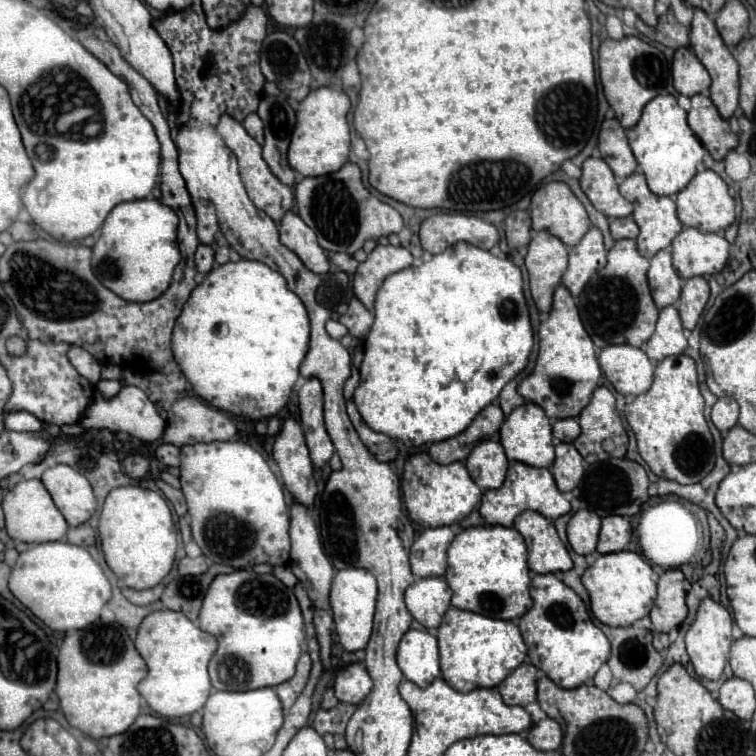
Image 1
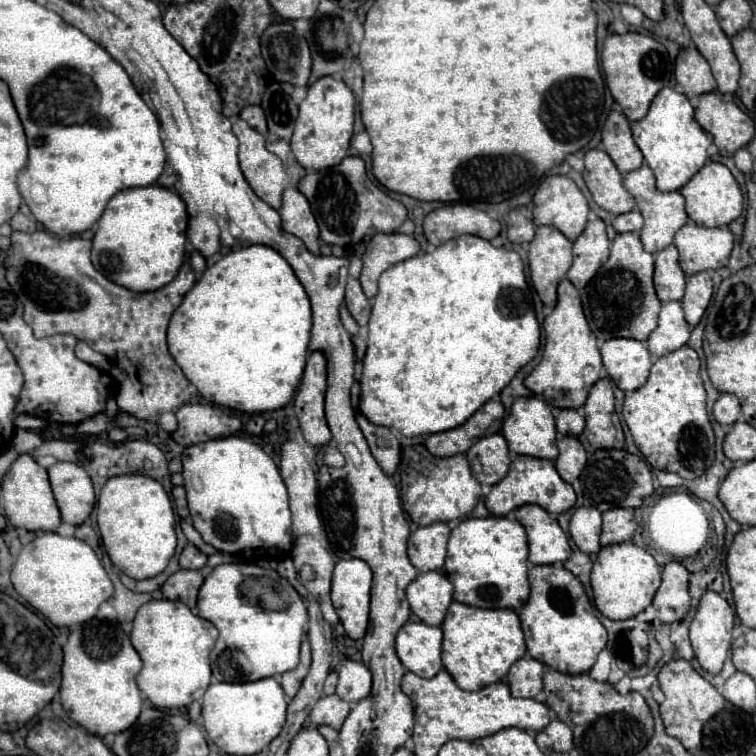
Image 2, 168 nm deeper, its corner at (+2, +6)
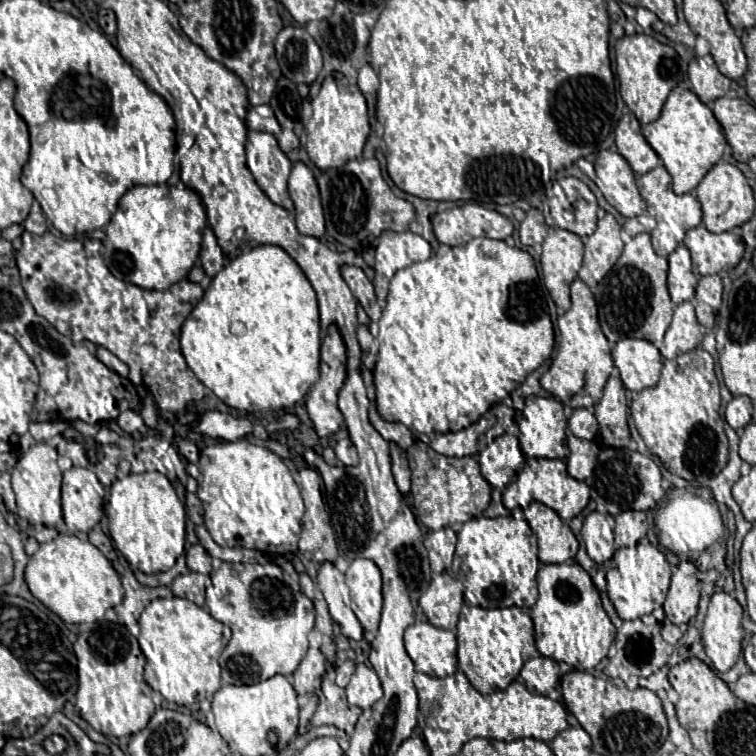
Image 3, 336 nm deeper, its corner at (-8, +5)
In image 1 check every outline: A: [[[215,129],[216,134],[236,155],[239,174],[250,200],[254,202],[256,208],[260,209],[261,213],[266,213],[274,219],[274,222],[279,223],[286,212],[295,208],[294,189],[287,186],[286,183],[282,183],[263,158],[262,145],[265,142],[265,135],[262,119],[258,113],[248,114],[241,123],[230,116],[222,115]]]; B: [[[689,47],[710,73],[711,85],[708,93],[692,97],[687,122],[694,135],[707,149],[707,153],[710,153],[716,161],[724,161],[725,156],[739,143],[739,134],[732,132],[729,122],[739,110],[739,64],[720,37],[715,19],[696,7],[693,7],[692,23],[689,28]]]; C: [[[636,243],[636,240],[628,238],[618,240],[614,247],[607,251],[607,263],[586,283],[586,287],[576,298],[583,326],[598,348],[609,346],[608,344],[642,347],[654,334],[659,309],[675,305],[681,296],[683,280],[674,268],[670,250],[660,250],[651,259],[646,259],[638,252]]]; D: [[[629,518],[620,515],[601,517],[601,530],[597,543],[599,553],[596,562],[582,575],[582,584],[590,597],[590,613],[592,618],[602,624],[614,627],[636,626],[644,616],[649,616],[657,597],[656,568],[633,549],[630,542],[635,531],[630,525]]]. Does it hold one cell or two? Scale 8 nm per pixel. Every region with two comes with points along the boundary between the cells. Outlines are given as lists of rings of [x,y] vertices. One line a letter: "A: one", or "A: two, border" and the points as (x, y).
A: two, border (242, 123), (243, 127), (261, 145)
B: two, border (708, 93), (717, 111), (728, 119)
C: two, border (649, 259), (646, 278), (651, 298), (659, 308)
D: two, border (629, 549), (626, 548), (599, 555)

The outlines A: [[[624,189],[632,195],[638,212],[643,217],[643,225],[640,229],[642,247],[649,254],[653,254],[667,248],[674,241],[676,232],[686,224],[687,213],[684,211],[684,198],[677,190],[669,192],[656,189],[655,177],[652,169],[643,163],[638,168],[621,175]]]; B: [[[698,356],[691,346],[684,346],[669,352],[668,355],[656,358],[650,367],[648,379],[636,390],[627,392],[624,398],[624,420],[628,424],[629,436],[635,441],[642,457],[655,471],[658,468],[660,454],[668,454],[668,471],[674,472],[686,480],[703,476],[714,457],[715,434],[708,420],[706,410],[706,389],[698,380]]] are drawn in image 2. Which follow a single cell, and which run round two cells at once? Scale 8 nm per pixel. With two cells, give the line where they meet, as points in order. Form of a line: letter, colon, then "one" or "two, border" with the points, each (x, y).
A: one
B: one

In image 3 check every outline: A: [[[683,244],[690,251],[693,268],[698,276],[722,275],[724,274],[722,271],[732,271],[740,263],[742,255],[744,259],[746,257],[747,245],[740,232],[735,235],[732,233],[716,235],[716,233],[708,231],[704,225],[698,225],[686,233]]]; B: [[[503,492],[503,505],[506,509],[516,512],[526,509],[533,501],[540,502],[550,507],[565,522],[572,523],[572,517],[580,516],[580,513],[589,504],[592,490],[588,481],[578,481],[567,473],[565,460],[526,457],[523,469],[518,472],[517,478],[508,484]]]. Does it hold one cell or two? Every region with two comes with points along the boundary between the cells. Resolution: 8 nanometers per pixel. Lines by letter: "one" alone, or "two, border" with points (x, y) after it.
A: one
B: one

